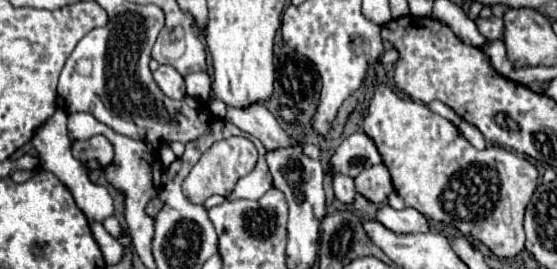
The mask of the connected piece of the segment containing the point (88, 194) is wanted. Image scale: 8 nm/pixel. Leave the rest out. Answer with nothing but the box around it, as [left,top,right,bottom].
[31,109,113,223]

